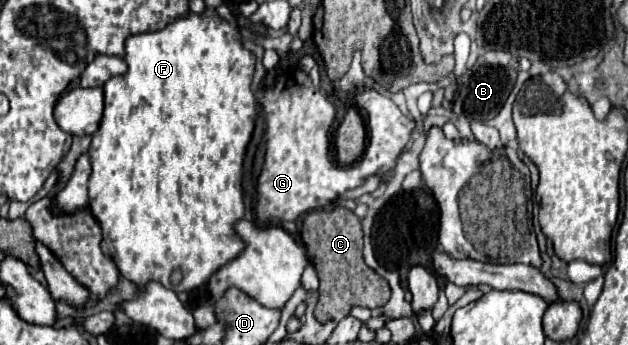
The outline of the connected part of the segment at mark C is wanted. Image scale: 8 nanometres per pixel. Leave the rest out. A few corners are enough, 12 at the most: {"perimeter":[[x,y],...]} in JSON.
{"perimeter":[[352,210],[312,212],[300,236],[320,276],[318,322],[390,296],[364,264]]}

